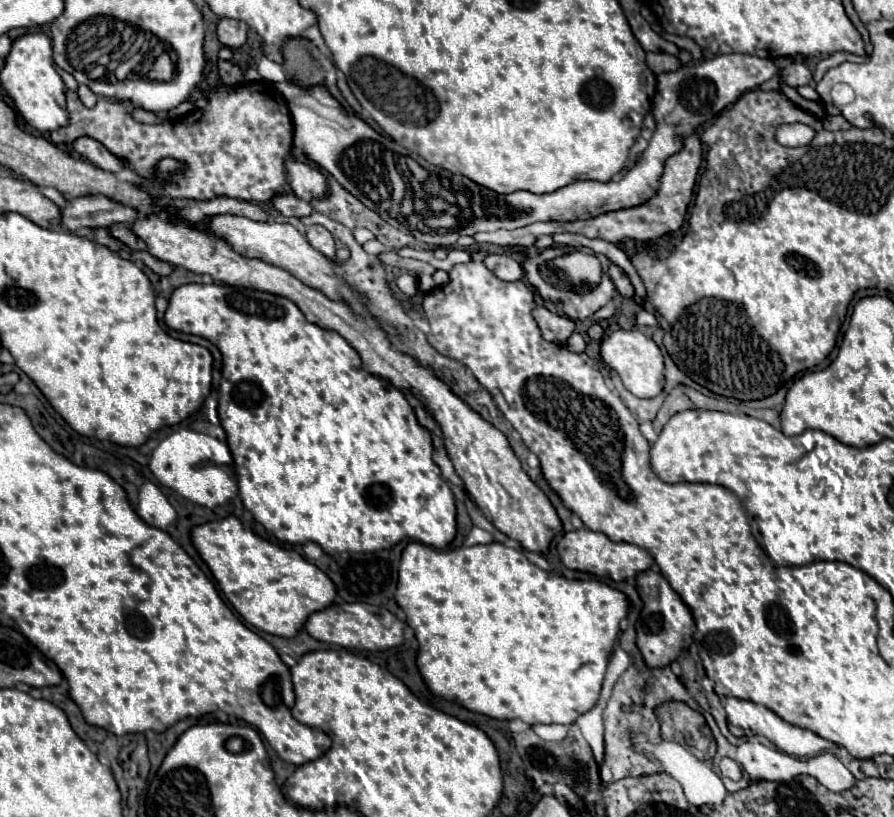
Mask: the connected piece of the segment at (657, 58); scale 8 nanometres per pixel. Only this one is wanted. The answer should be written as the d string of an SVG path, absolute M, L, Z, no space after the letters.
M647 53L647 65L655 75L659 75L667 71L677 71L681 67L681 61L679 57L667 53Z

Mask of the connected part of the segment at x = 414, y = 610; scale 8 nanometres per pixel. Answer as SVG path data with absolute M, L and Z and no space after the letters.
M409 542L403 551L401 565L399 565L395 601L405 611L407 625L413 627L415 637L419 641L421 649L417 655L417 665L419 665L419 671L421 671L427 687L431 689L431 693L435 693L447 701L459 701L469 711L475 711L475 713L481 713L481 715L487 715L493 719L521 719L527 725L537 725L537 723L571 725L579 715L583 715L595 707L601 687L603 687L603 677L605 677L605 671L609 665L609 655L615 647L619 623L627 617L627 613L631 609L631 603L627 601L627 597L621 591L617 591L601 581L595 581L595 579L571 581L557 573L553 573L553 575L549 571L545 573L537 565L529 563L529 559L521 551L505 547L503 543L461 546L446 551L437 551L423 543Z

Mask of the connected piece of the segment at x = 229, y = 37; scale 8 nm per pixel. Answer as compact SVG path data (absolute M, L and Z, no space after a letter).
M221 19L217 25L217 37L221 45L229 49L239 49L247 41L247 25L235 19Z

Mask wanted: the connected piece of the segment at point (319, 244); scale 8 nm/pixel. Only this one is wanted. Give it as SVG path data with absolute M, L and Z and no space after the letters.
M313 225L313 227L309 227L305 235L307 235L309 243L311 243L317 251L321 251L323 255L327 255L329 259L335 257L335 239L333 239L333 235L331 235L323 225Z

